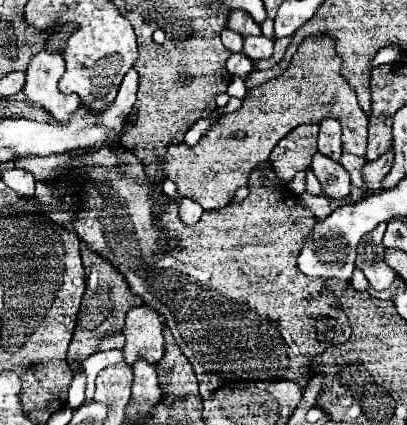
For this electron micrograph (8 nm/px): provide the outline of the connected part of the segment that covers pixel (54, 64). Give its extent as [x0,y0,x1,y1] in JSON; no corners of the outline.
[22,52,78,122]

